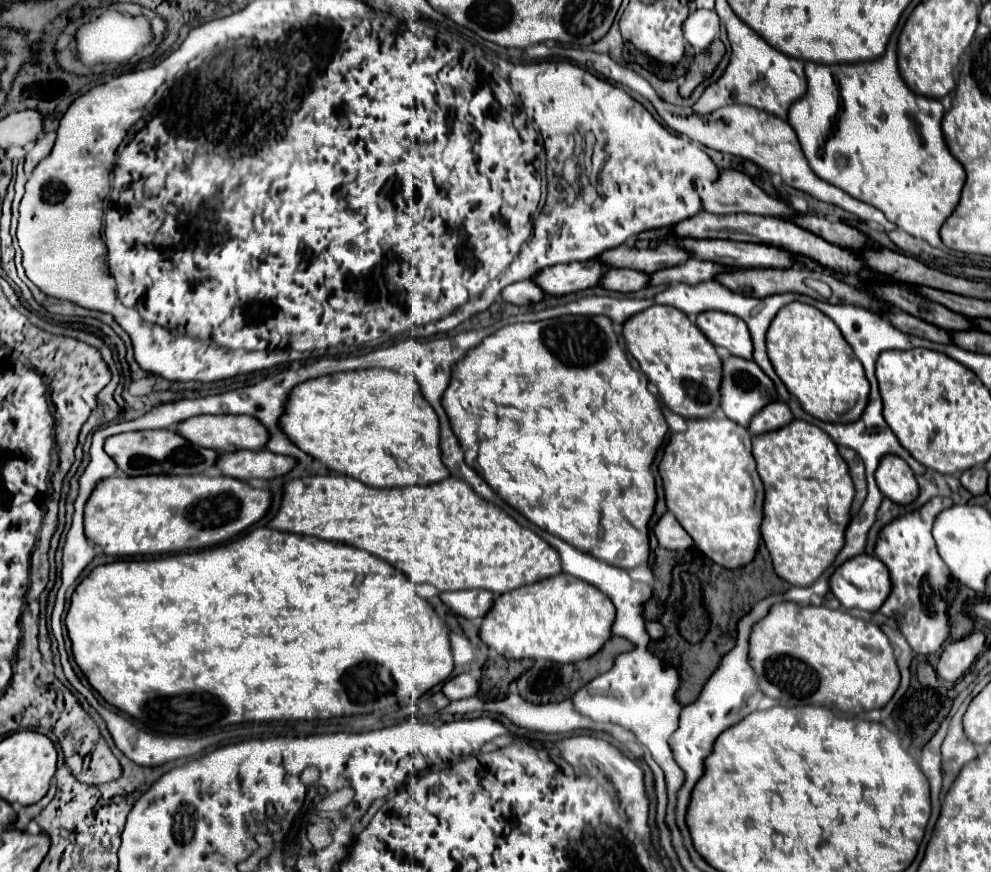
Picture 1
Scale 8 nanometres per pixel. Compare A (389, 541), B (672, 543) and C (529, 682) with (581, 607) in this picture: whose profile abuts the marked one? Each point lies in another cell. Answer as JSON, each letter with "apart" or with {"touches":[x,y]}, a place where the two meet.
{"A":{"touches":[530,583]},"B":"apart","C":{"touches":[584,659]}}

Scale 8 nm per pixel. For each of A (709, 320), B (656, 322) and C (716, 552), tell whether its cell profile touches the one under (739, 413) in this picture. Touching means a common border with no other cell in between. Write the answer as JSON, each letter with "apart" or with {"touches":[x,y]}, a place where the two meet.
{"A":{"touches":[742,357]},"B":{"touches":[720,386]},"C":{"touches":[733,421]}}

